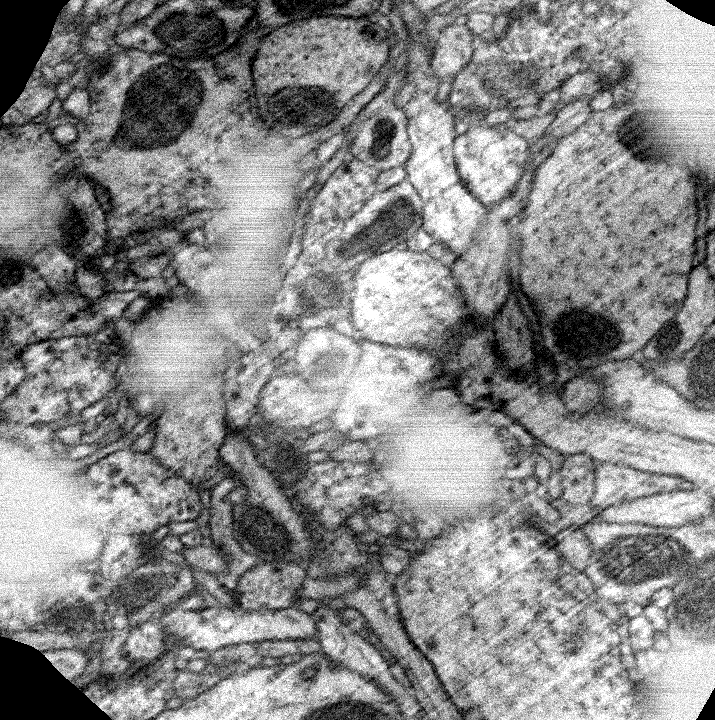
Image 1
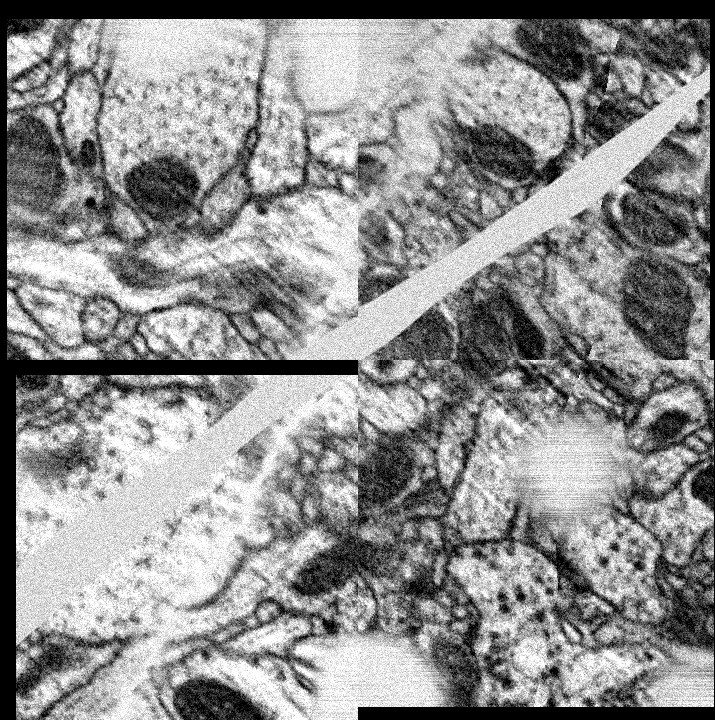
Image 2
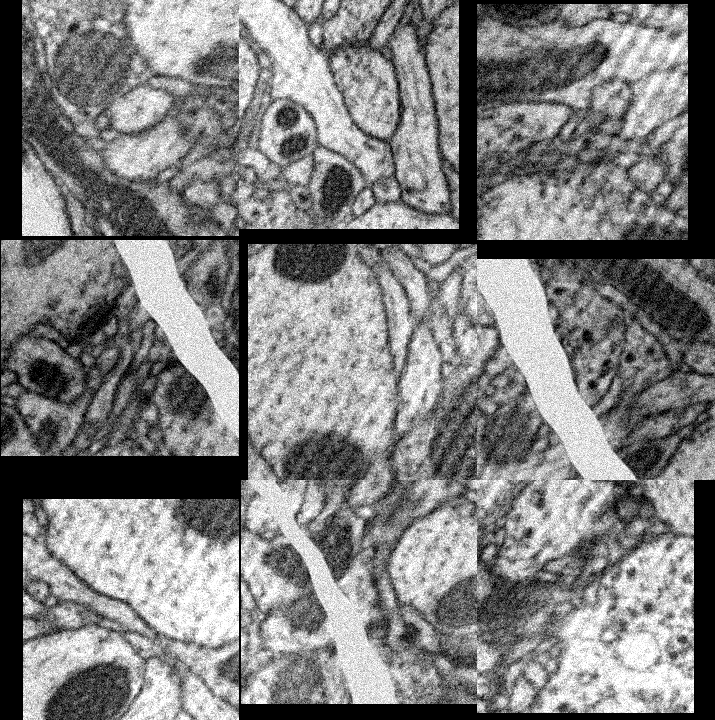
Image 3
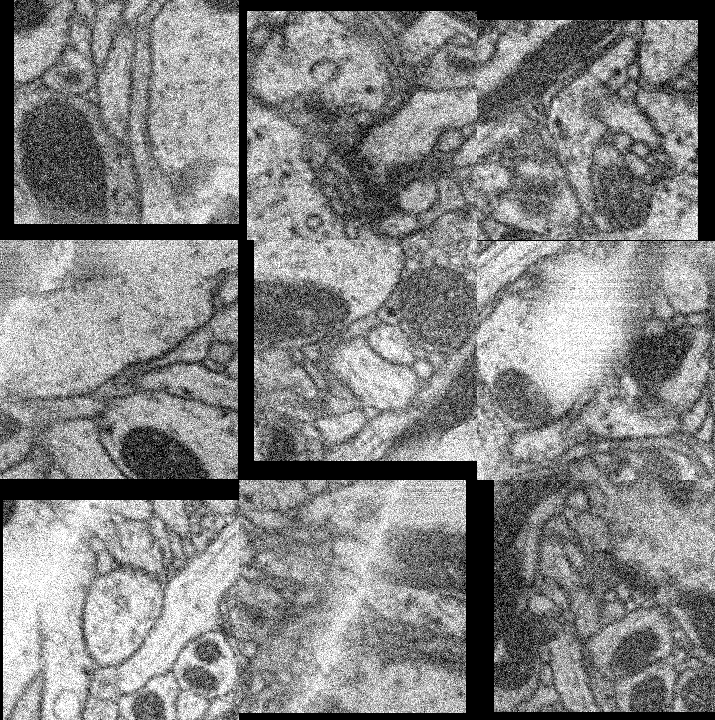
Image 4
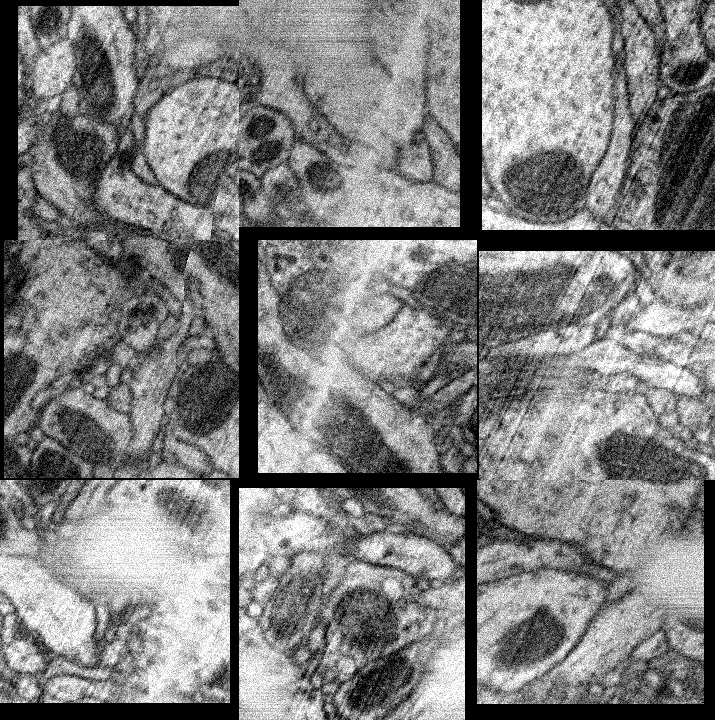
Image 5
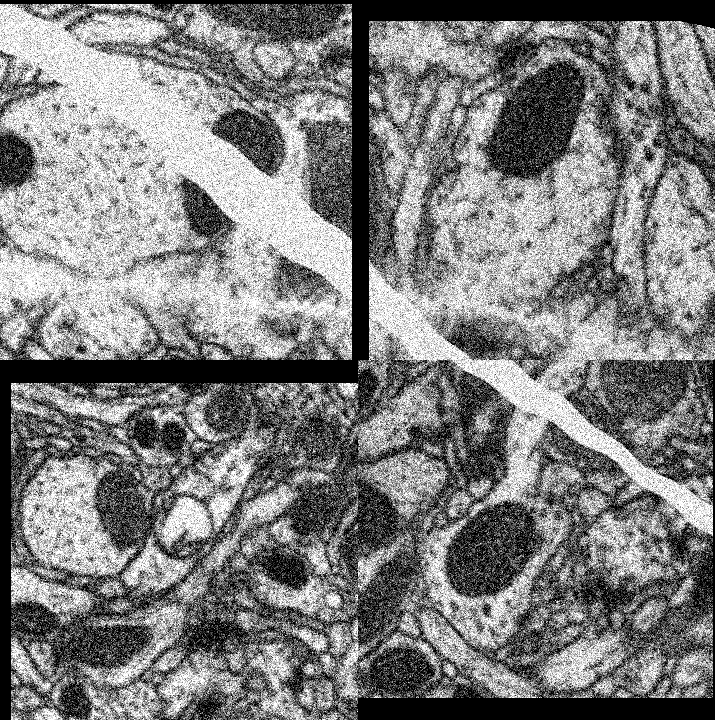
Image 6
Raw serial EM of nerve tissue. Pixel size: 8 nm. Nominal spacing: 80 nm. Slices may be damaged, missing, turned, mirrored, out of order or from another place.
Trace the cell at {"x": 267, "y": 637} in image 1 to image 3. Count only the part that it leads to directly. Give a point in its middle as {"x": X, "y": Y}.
{"x": 633, "y": 663}

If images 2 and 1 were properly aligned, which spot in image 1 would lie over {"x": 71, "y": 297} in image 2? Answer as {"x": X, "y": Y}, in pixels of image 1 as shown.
{"x": 620, "y": 467}

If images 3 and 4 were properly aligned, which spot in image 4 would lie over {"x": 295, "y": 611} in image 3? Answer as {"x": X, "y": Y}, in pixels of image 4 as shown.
{"x": 664, "y": 395}

